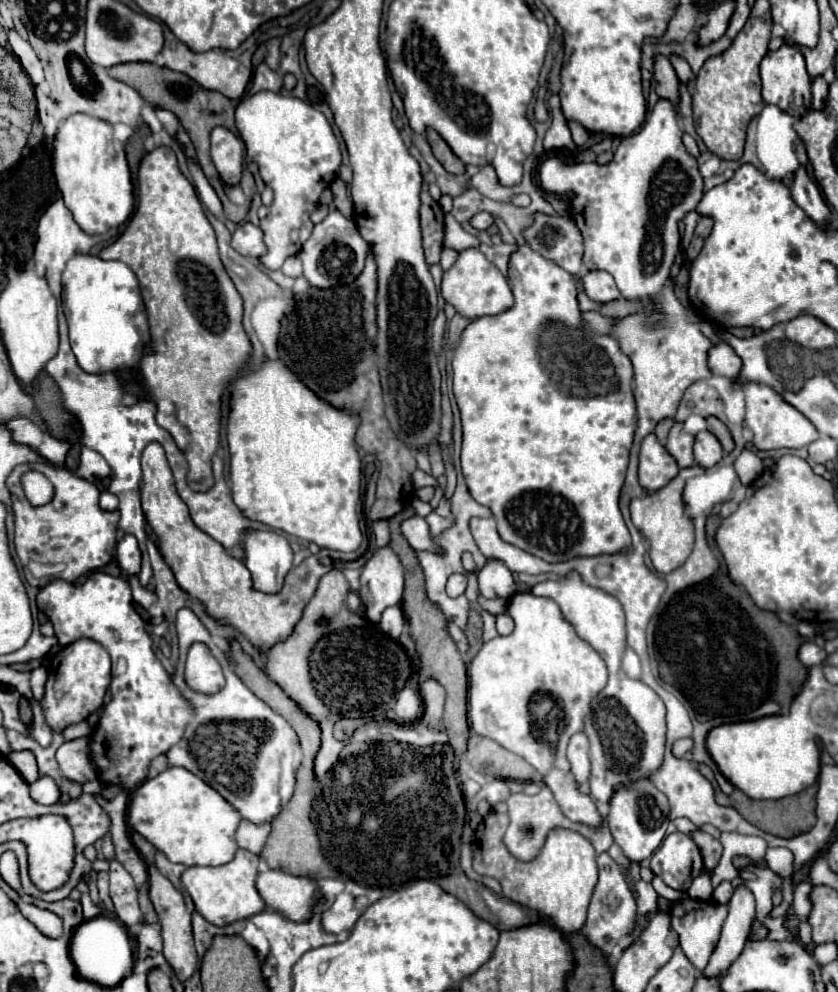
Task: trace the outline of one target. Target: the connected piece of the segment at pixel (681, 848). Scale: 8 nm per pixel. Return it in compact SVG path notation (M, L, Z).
M682 832L668 834L660 848L650 858L650 870L662 878L662 882L674 890L686 890L694 880L694 862L696 874L704 868L698 868L700 856L692 838Z

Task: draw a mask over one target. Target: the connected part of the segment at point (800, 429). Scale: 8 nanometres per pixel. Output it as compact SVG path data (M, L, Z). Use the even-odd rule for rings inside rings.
M746 382L744 384L744 394L746 394L746 418L744 424L746 428L754 434L752 444L758 450L778 450L778 448L804 448L810 442L818 438L818 430L814 424L800 414L794 406L786 404L782 396L778 396L770 386Z

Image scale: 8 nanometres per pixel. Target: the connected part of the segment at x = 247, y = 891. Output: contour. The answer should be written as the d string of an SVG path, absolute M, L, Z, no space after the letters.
M238 850L234 860L218 866L218 868L208 868L208 866L190 866L182 874L182 886L186 892L192 896L196 912L202 914L210 924L214 926L228 926L238 920L246 920L254 914L260 914L266 904L262 902L258 890L256 890L256 876L258 876L258 862L260 858L248 850Z

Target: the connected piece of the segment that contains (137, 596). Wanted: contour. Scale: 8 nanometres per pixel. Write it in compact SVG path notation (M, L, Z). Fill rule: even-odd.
M137 575L131 577L130 587L132 590L133 600L136 600L140 606L144 606L144 608L150 608L150 606L156 602L156 598L154 598L154 592L150 592L150 590L142 588Z

